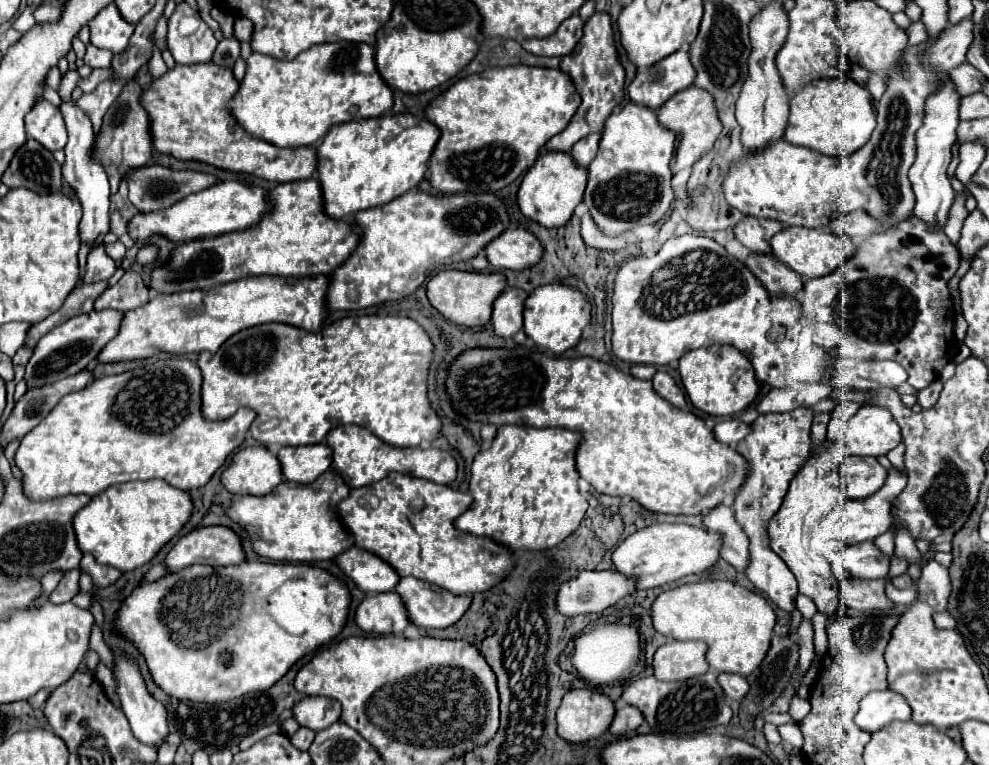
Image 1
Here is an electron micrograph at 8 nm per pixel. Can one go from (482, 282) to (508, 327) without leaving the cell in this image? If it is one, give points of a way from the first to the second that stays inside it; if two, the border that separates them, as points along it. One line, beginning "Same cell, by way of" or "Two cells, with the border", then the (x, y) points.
Two cells, with the border (490, 324), (493, 303), (495, 302), (495, 299), (497, 299), (497, 297), (507, 287)

